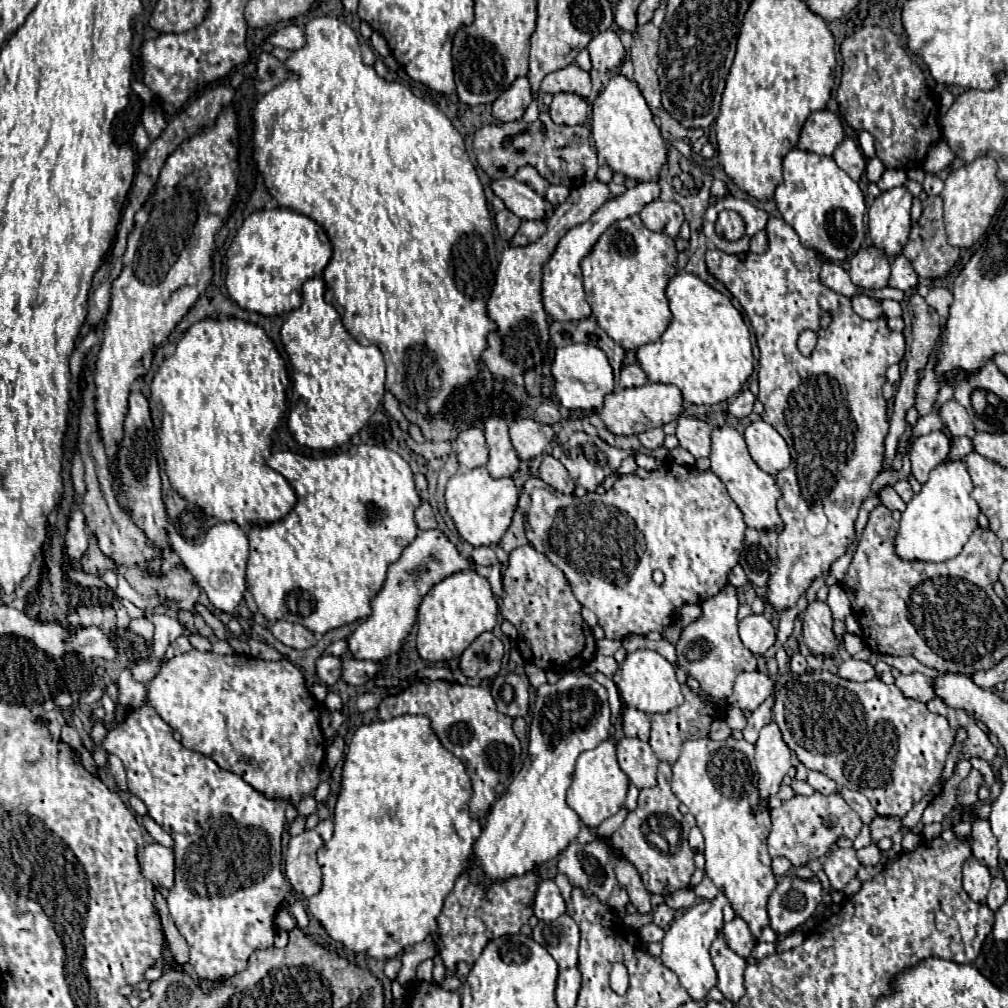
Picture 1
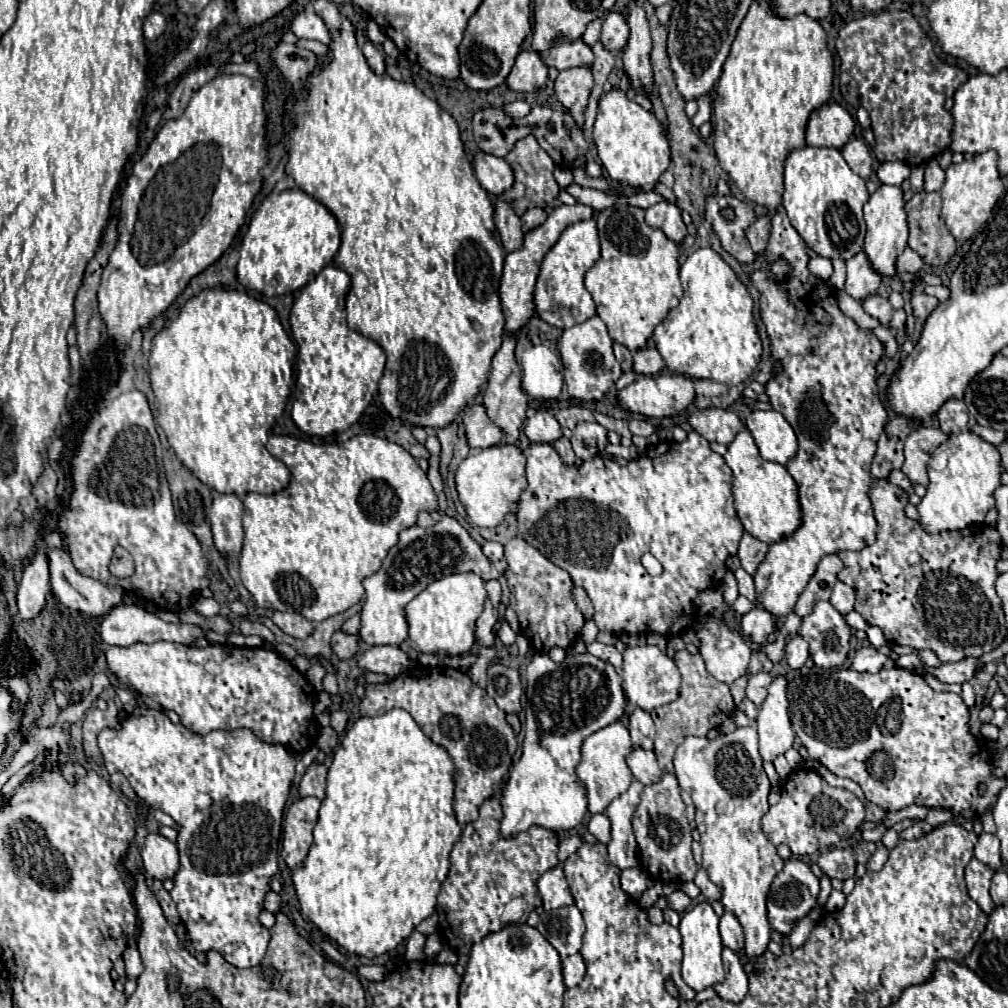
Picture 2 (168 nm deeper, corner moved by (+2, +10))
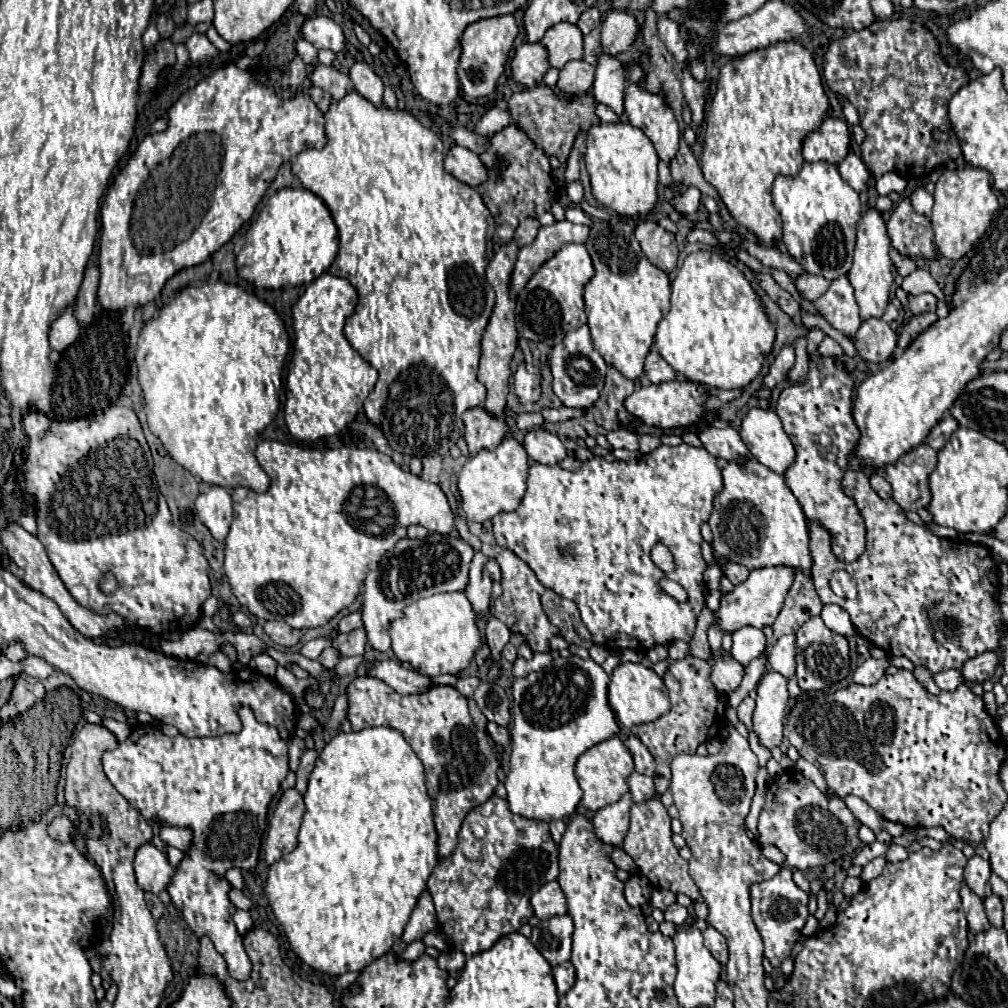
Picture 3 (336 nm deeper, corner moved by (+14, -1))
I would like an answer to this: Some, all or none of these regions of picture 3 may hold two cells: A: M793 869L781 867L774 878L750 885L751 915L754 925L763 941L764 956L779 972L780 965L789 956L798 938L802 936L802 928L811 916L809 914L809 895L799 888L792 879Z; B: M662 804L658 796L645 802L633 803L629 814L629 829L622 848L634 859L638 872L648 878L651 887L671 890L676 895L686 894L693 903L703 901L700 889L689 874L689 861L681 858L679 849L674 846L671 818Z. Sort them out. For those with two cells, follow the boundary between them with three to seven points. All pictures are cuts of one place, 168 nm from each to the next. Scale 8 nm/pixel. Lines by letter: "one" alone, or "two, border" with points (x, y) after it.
A: one
B: one

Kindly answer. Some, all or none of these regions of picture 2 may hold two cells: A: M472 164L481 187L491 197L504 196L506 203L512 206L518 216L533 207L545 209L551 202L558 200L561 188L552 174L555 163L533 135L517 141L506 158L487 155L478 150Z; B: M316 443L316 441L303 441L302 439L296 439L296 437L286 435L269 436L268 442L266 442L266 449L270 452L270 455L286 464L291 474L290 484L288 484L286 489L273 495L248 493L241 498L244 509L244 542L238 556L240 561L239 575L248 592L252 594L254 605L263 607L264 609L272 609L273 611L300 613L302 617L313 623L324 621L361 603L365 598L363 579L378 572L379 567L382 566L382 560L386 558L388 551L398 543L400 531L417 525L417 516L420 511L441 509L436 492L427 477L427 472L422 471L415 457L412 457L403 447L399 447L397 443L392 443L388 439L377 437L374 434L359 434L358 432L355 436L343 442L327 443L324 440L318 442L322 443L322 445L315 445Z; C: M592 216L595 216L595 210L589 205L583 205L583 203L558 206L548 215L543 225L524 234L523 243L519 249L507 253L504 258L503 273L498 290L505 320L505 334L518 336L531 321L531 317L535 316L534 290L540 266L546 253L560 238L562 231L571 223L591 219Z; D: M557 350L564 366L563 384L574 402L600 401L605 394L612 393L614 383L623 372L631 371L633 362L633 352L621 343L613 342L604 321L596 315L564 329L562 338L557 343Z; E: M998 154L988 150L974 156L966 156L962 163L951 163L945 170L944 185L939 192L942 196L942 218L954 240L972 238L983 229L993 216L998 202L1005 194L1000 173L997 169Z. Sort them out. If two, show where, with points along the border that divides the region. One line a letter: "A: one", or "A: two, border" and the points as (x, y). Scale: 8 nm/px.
A: two, border (505, 158), (505, 161), (513, 171), (514, 182), (504, 195)
B: one
C: one
D: two, border (613, 342), (612, 352), (623, 371)
E: one

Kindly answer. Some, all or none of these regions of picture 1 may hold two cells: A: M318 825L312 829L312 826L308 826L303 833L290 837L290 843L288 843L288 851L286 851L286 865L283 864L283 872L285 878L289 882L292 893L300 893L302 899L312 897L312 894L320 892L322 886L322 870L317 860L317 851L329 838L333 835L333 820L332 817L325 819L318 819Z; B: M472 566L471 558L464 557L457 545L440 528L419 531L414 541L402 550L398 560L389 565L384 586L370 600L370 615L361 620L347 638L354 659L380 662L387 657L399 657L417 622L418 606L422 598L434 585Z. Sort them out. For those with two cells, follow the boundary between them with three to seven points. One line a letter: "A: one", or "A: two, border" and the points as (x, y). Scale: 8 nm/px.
A: one
B: one

